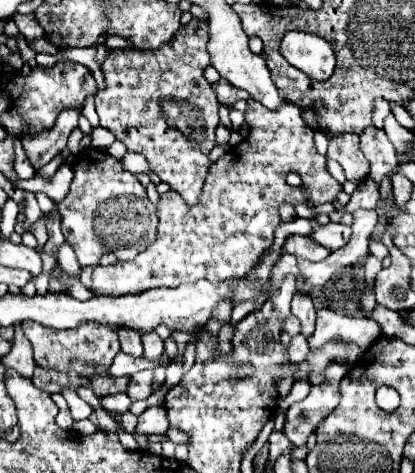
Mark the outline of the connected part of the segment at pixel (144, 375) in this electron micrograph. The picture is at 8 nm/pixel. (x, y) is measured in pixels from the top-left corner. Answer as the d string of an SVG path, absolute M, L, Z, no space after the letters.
M145 369L145 371L139 371L135 375L131 375L131 383L129 383L129 389L127 389L127 395L137 401L137 399L147 399L153 391L153 371L151 369Z

